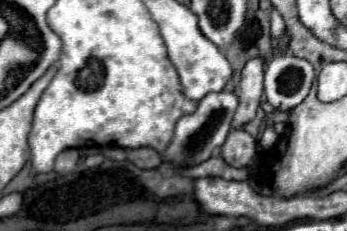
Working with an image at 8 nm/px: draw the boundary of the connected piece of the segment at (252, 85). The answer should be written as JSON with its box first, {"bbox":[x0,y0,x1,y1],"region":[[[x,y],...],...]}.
{"bbox":[232,57,264,127],"region":[[[252,57],[244,69],[242,69],[242,79],[236,87],[236,95],[240,99],[240,105],[234,113],[234,123],[232,127],[242,127],[250,119],[254,119],[256,109],[262,99],[262,81],[264,81],[264,59],[262,57]]]}

